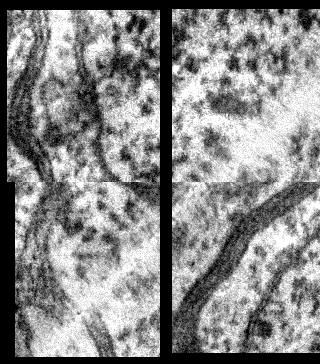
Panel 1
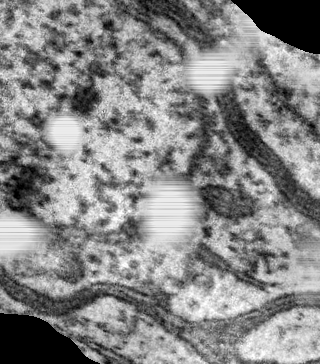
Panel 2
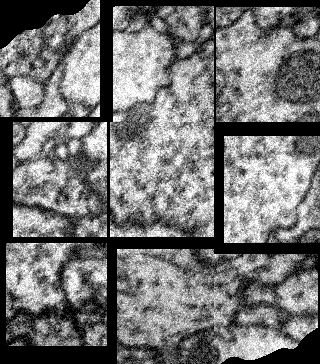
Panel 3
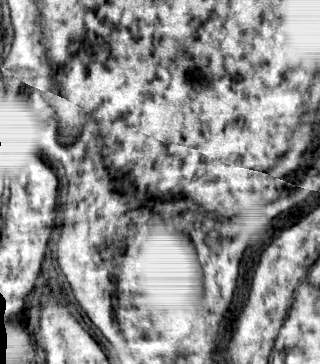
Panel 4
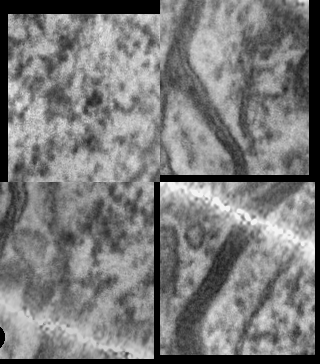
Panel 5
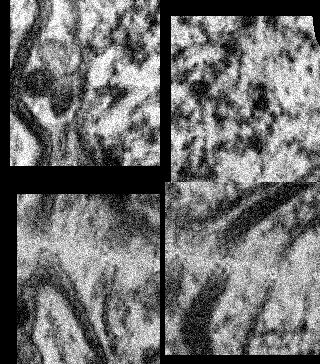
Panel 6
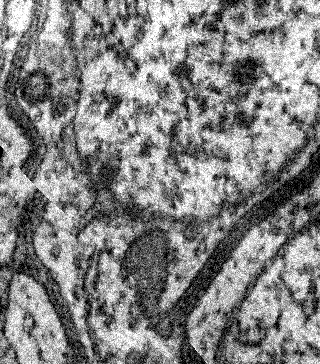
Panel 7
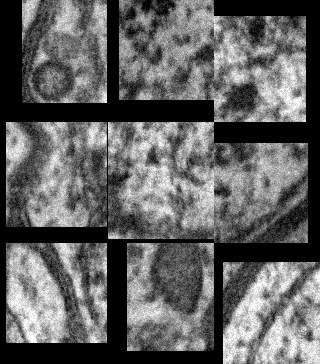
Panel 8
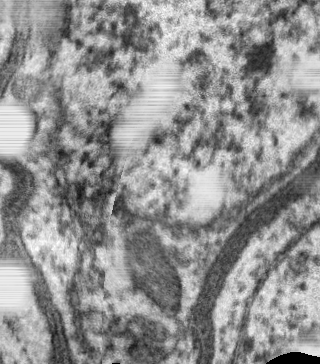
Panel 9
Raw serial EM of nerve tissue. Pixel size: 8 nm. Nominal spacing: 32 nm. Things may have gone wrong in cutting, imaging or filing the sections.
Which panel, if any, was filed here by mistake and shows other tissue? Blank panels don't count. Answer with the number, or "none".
3

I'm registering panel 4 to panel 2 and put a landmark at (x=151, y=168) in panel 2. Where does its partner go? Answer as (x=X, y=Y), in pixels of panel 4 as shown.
(x=190, y=172)

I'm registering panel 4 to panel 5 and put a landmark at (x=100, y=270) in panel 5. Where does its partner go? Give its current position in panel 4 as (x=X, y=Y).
(x=93, y=93)

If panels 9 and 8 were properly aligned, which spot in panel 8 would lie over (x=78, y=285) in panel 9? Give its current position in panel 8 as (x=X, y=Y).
(x=87, y=252)

